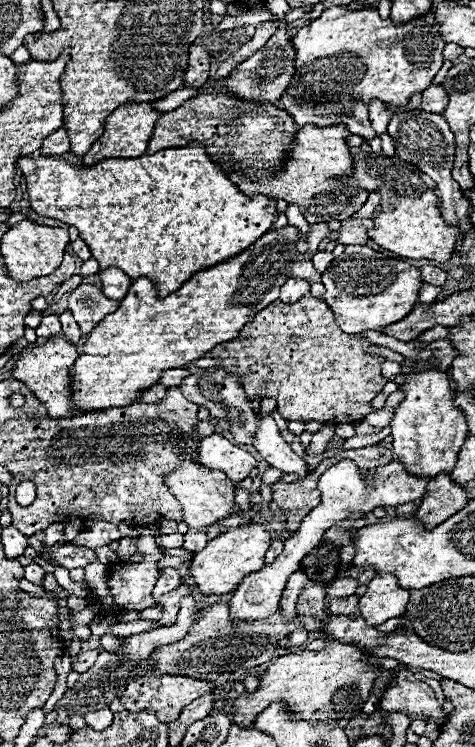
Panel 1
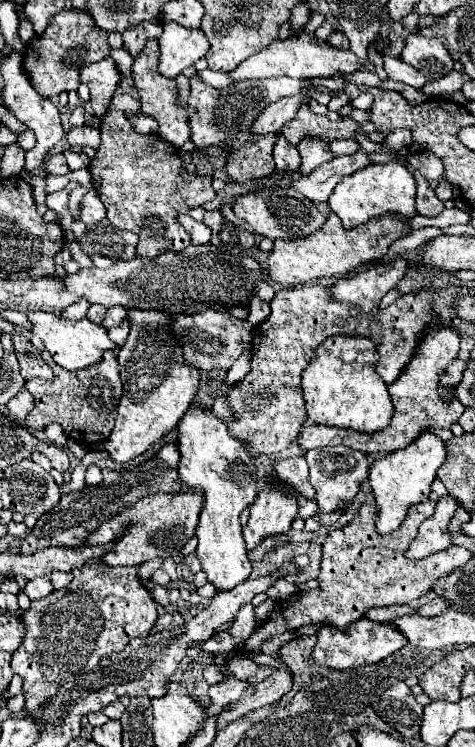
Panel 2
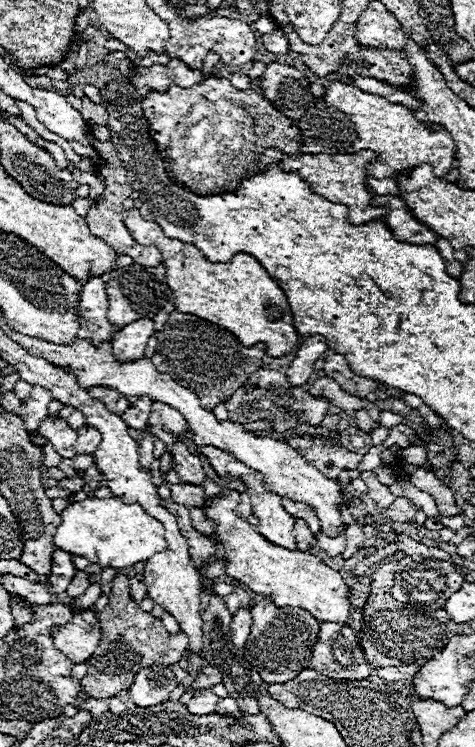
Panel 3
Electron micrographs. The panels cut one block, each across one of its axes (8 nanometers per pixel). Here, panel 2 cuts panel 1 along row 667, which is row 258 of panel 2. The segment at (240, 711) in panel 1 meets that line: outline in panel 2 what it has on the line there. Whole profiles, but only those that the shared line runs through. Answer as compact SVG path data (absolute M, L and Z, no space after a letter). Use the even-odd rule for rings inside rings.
M330 212L326 224L312 236L298 240L274 240L274 250L268 260L268 272L274 282L282 286L298 286L310 280L330 278L330 276L348 276L358 266L380 260L390 244L398 238L412 234L408 218L398 218L398 214L384 214L382 218L372 218L370 222L346 230L340 224L340 218Z

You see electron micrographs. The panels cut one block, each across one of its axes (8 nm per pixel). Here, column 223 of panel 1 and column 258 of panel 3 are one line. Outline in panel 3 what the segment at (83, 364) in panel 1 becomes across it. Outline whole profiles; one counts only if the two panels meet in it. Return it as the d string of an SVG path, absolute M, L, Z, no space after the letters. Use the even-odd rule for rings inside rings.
M136 208L122 210L122 218L138 244L156 246L162 250L166 280L172 288L174 306L178 312L200 316L230 330L244 346L262 342L272 358L282 358L296 350L298 332L292 324L292 312L286 294L256 258L248 254L236 254L230 262L210 262L196 246L168 238L158 224L146 222Z

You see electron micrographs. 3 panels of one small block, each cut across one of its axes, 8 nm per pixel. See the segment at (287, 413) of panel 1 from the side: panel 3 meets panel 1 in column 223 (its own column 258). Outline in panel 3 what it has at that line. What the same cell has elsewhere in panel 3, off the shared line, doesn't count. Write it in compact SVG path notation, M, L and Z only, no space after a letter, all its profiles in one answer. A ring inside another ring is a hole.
M176 310L170 314L156 338L158 348L152 356L156 370L170 374L180 386L194 390L206 410L214 410L216 404L226 402L236 392L236 388L240 388L250 378L252 372L262 368L262 358L266 356L264 344L242 346L240 340L228 330L194 314L182 314Z

